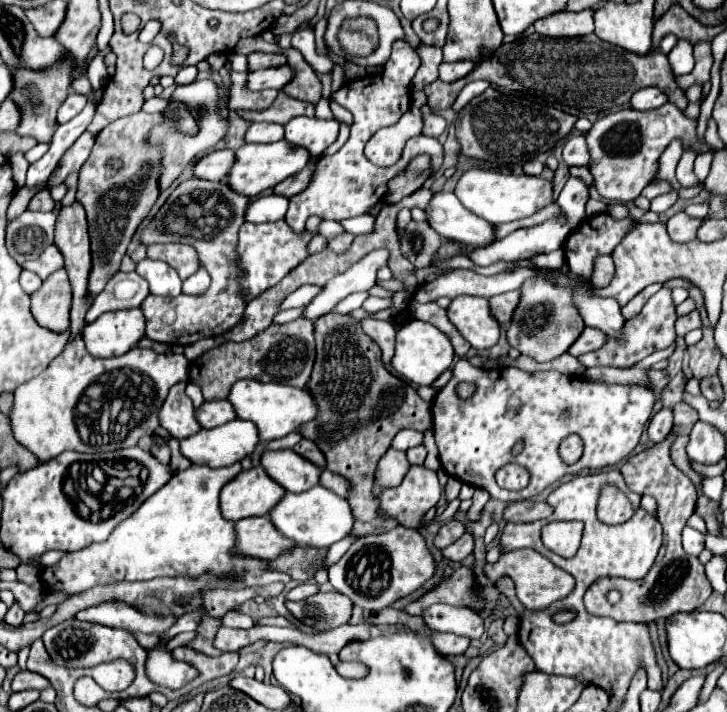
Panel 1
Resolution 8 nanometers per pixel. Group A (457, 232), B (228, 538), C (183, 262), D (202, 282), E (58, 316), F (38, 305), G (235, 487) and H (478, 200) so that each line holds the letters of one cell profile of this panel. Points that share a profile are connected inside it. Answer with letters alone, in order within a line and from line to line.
A
B
C
D
E F
G
H

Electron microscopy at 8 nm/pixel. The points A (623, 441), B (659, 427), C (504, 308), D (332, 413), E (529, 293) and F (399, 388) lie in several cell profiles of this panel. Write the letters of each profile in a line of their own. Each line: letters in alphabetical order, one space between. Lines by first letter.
A
B
C
D F
E

